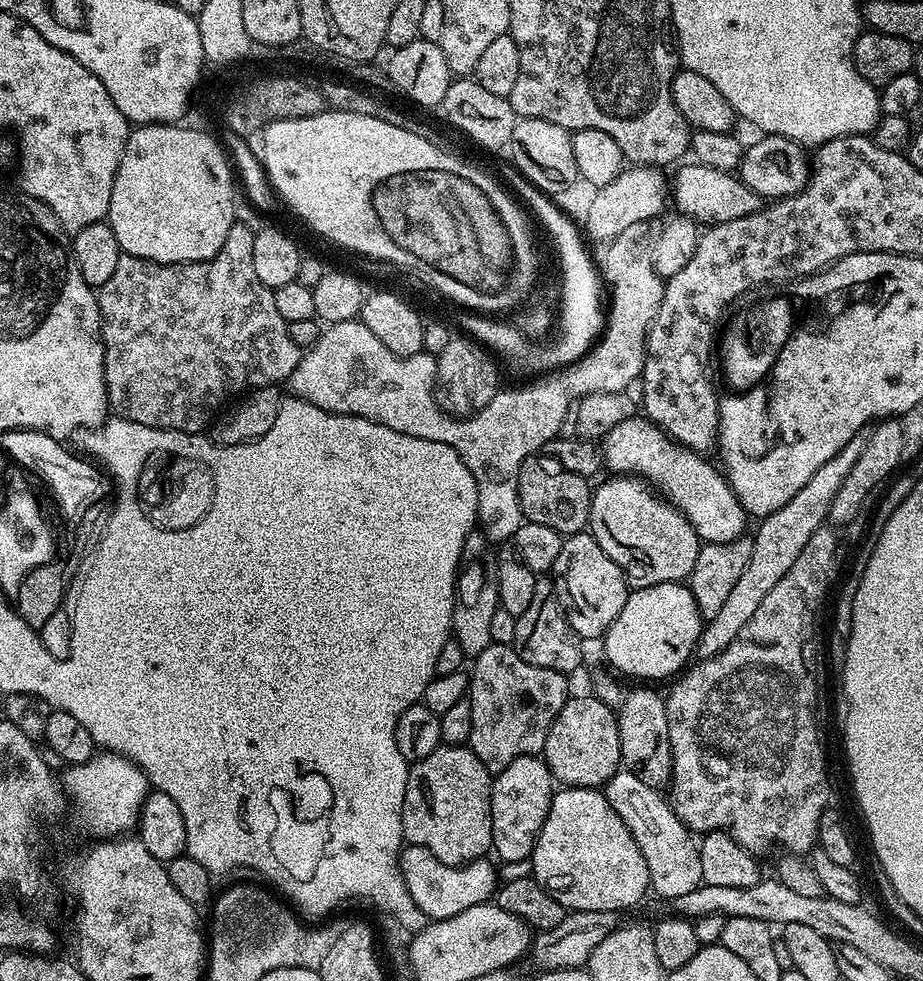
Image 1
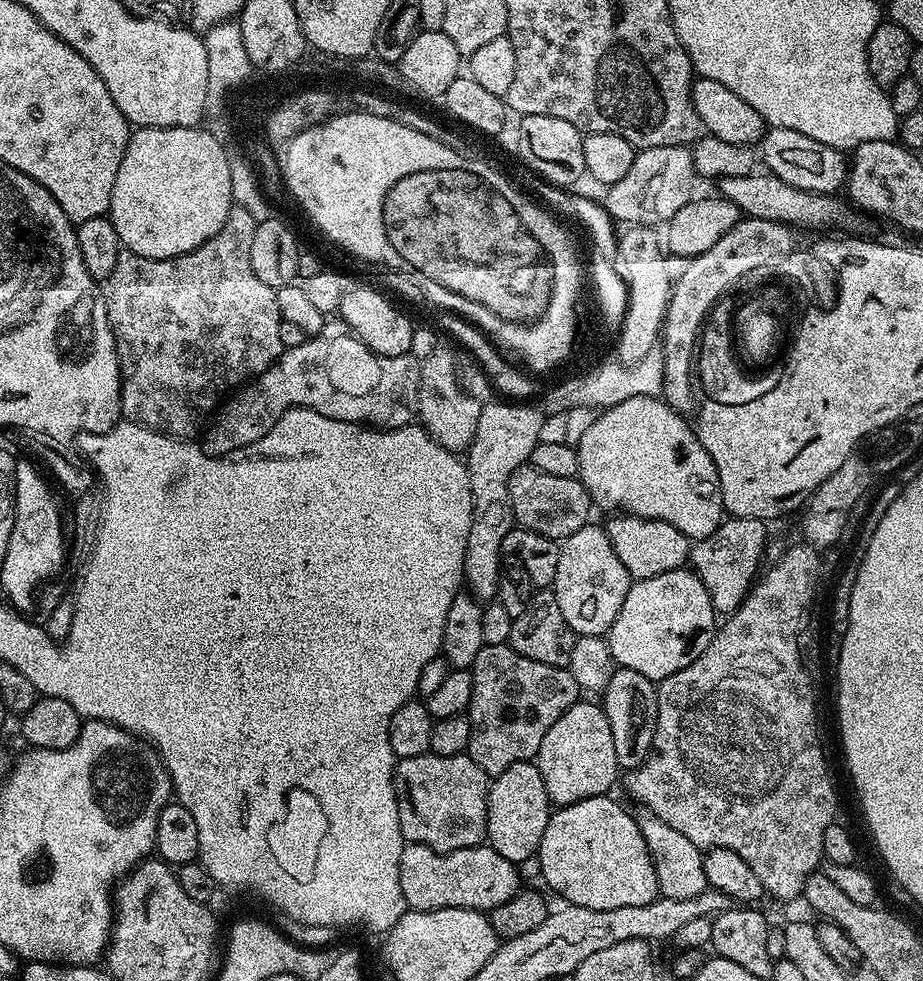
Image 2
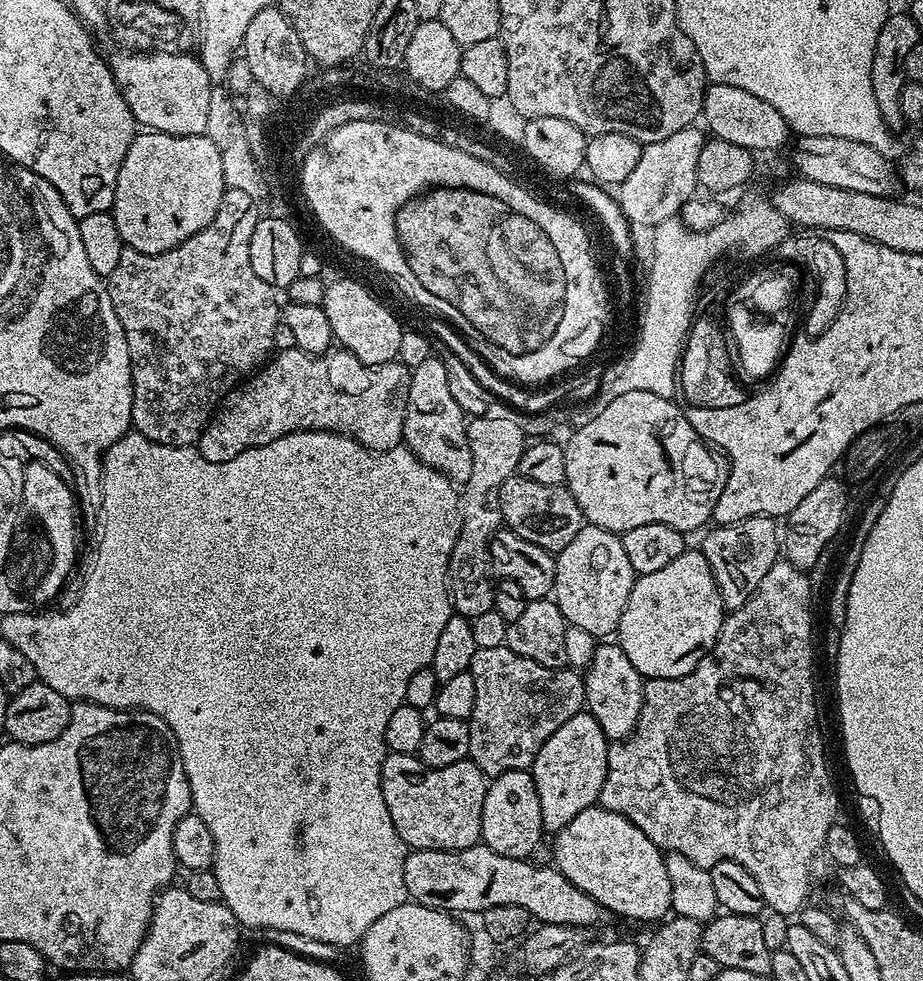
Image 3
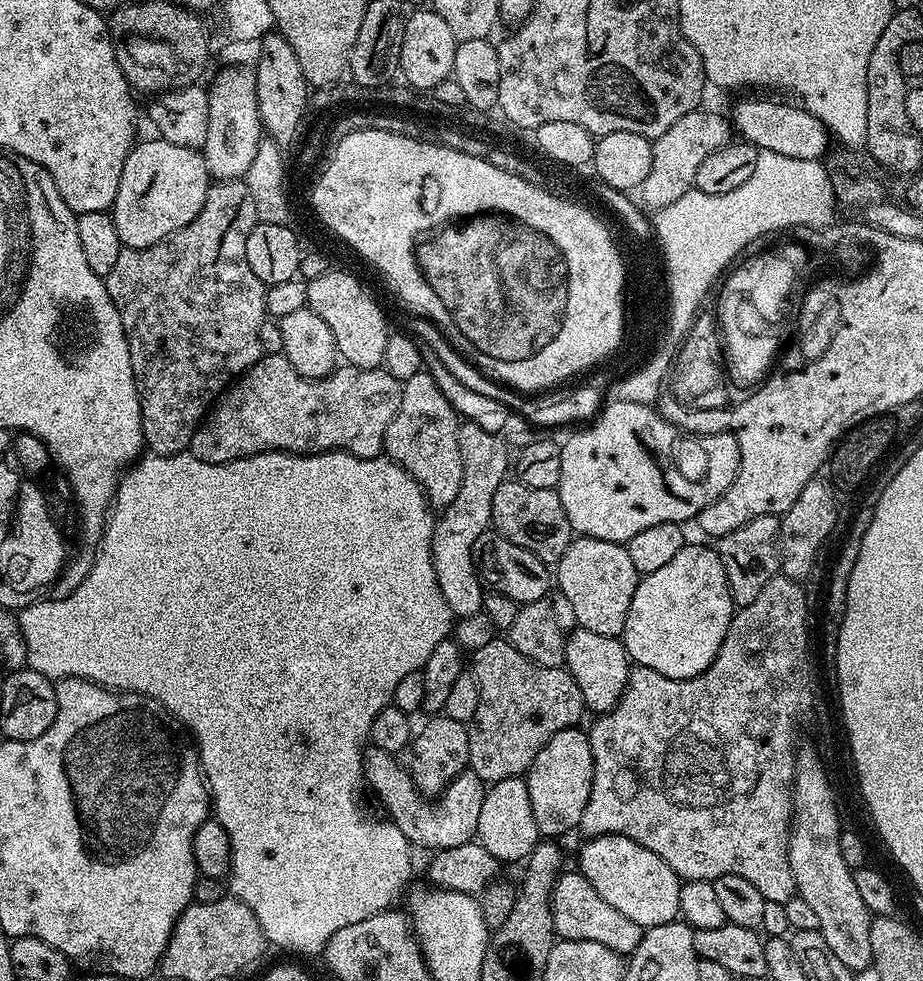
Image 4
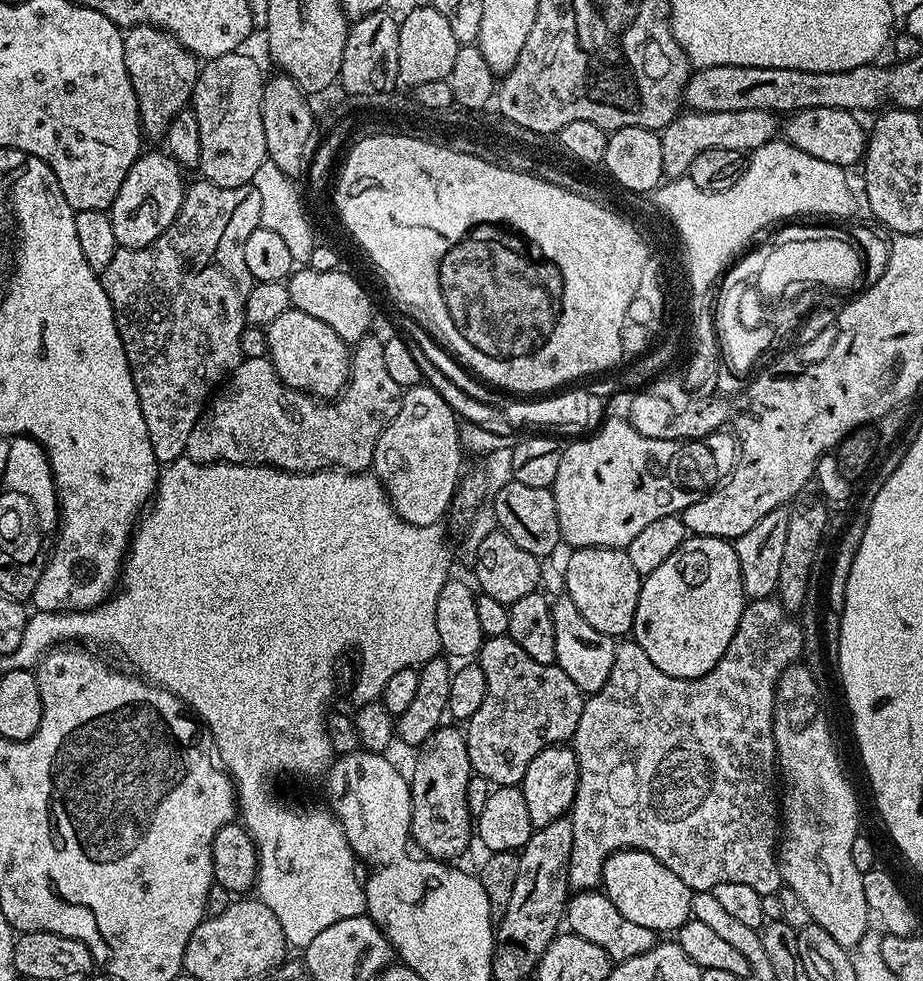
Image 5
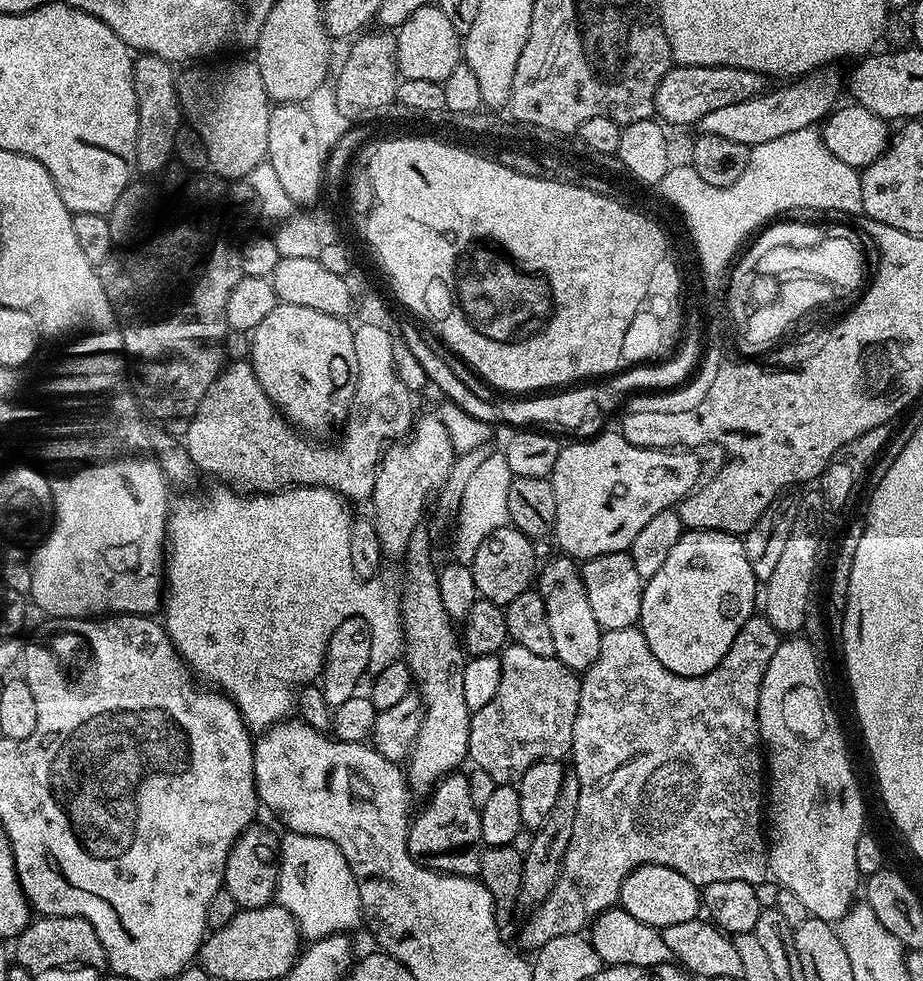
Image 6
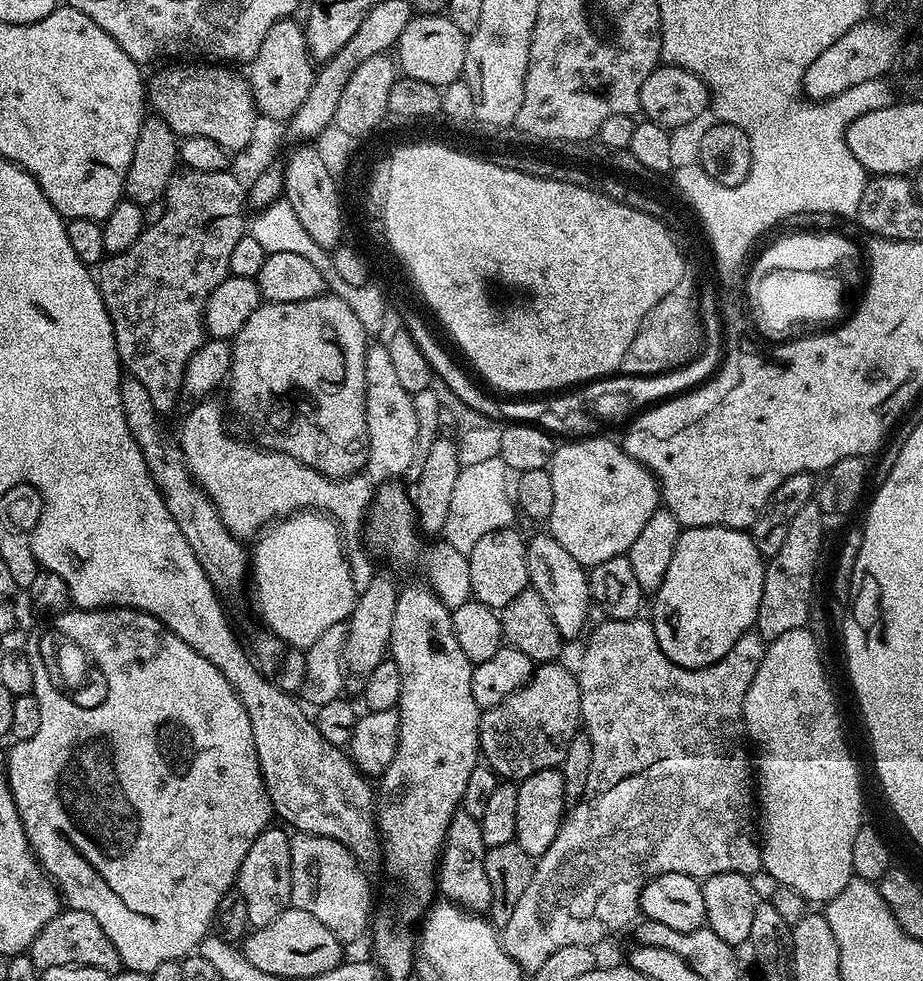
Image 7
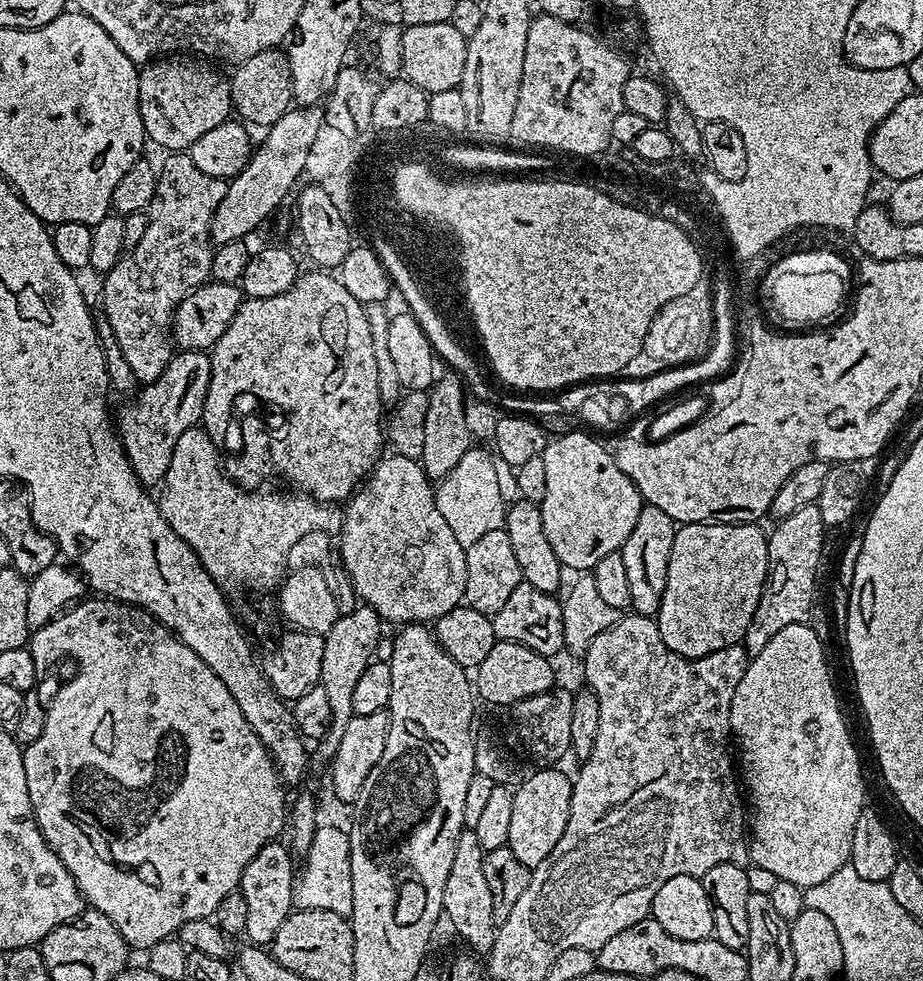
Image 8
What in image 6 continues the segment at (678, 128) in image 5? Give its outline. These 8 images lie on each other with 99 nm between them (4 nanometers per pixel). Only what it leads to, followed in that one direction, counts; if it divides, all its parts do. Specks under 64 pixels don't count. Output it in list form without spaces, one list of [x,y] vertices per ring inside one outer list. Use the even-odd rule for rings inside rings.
[[[813,71],[795,82],[787,83],[790,85],[777,92],[768,90],[746,102],[714,110],[700,120],[699,131],[705,136],[721,136],[730,138],[730,142],[755,146],[819,125],[837,107],[836,95],[840,88],[842,92],[842,76],[836,72],[824,71]]]

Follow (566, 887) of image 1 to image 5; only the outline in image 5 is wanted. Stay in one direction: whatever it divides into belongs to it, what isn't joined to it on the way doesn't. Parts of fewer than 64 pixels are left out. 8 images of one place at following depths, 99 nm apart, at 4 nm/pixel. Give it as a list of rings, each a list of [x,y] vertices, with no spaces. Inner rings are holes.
[[[621,850],[609,856],[604,864],[602,891],[614,902],[622,918],[630,918],[630,922],[638,922],[638,926],[646,926],[657,934],[675,933],[692,915],[692,889],[649,852]]]

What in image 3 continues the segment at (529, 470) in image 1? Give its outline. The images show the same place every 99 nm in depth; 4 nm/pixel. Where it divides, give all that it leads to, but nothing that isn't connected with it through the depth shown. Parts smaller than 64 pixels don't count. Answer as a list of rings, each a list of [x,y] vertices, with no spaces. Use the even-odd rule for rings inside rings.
[[[519,474],[502,482],[500,518],[507,531],[518,534],[518,538],[526,538],[526,542],[534,542],[534,546],[542,546],[542,550],[553,554],[561,552],[586,523],[578,502],[574,502],[574,494],[570,494],[564,484],[541,486]]]

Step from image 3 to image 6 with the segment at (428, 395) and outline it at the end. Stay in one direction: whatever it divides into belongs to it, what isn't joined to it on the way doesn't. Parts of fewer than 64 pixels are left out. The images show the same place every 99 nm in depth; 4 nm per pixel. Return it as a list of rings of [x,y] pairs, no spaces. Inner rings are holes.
[[[436,414],[417,415],[407,437],[385,448],[380,457],[380,469],[374,482],[370,505],[376,525],[376,544],[384,551],[386,559],[396,562],[403,559],[414,530],[425,523],[424,511],[432,495],[435,492],[437,495],[448,481],[456,457],[457,452],[451,446],[446,427],[442,426]]]

